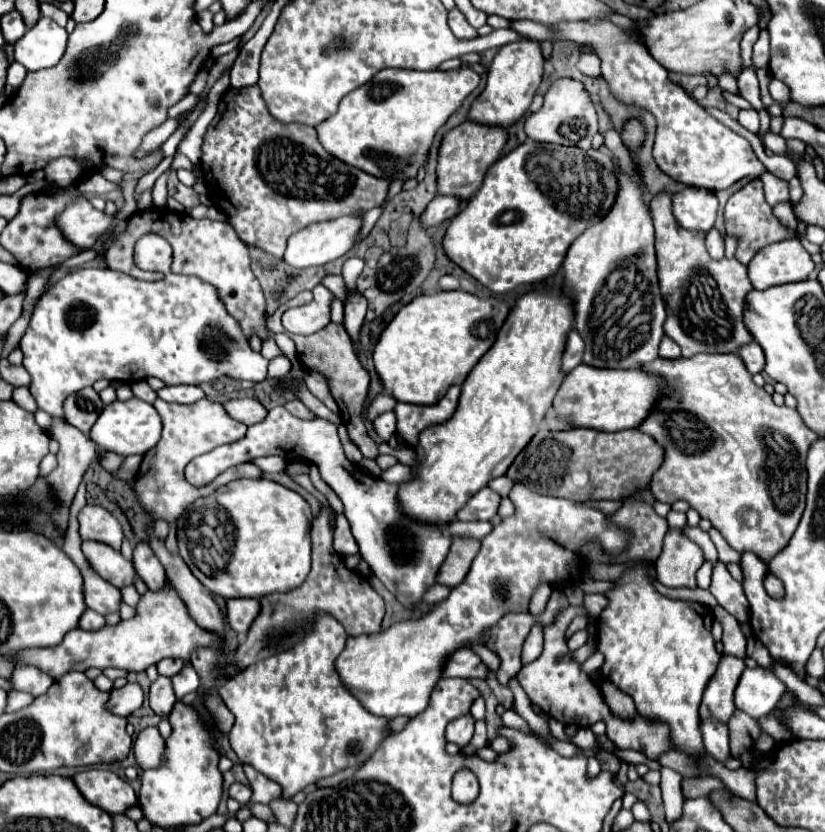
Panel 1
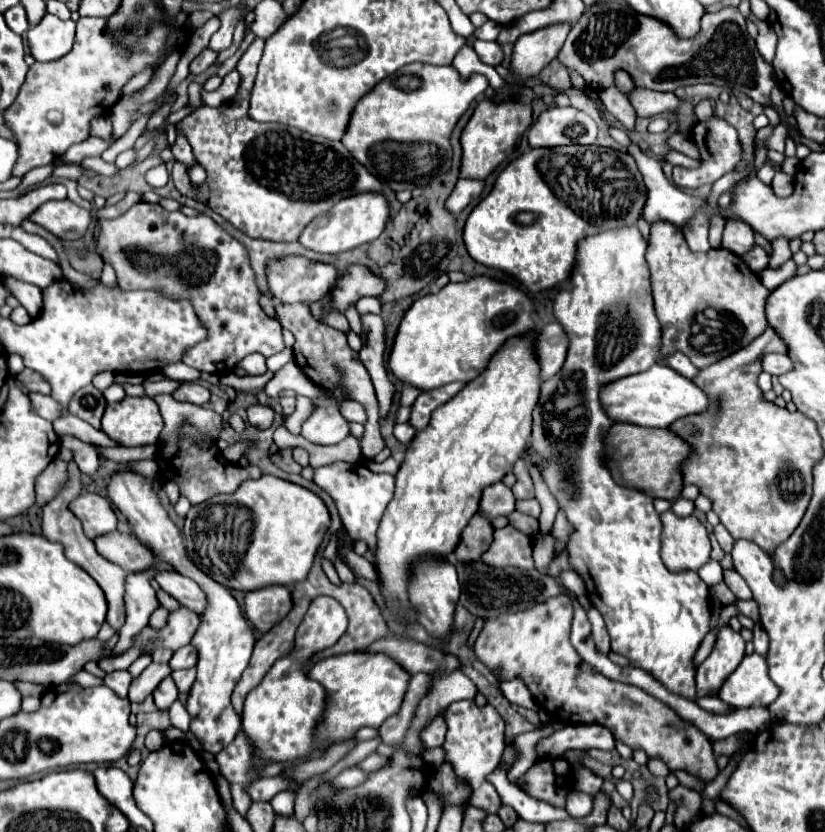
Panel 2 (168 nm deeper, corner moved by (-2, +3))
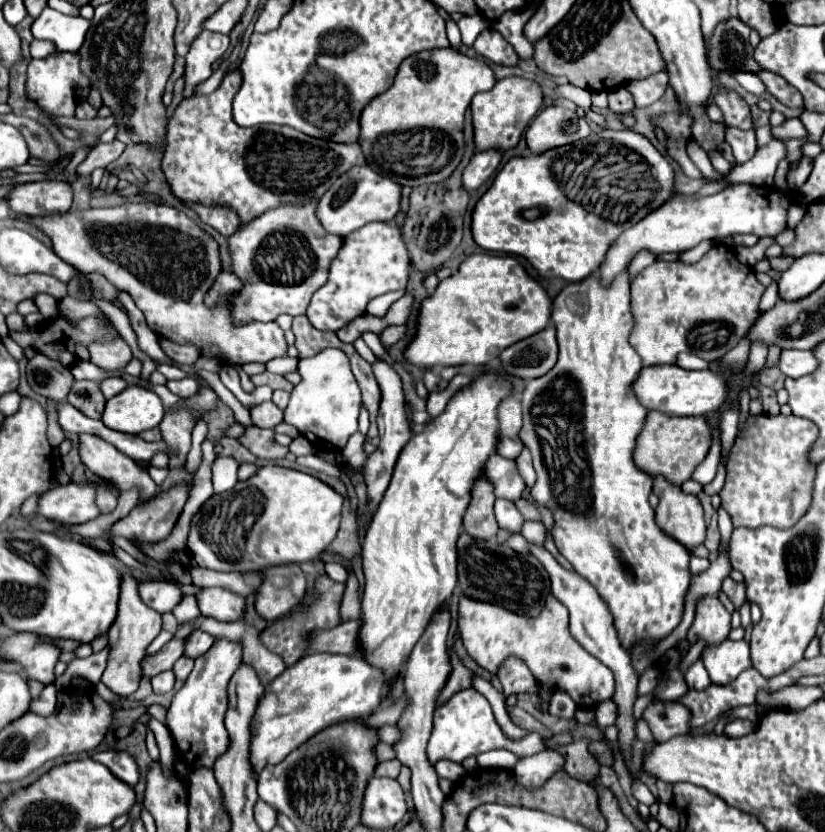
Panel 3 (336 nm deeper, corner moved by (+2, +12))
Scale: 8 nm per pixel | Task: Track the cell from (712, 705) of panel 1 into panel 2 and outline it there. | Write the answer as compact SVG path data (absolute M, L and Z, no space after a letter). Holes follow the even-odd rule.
M722 626L716 634L714 650L710 656L696 668L696 686L698 696L708 696L708 692L718 692L724 680L740 660L744 658L744 640L730 626Z

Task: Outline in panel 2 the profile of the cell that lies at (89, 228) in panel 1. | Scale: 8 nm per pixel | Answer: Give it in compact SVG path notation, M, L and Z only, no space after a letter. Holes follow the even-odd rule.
M52 200L42 204L38 210L34 210L28 216L30 222L46 228L54 236L66 238L66 240L78 240L84 236L88 224L90 224L90 212L76 206L70 200Z

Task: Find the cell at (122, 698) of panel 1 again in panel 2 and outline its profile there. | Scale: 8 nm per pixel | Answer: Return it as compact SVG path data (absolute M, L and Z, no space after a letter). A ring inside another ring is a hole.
M152 662L138 678L132 680L130 684L130 694L128 700L130 702L142 702L148 694L152 694L156 690L156 686L172 674L172 668L168 664L156 664Z

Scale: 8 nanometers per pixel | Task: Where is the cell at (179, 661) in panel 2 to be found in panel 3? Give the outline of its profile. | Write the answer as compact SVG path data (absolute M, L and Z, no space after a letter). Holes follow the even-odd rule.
M192 631L188 637L186 637L186 643L184 643L184 655L190 657L190 659L196 659L200 655L204 655L214 643L214 637L204 633L204 631Z

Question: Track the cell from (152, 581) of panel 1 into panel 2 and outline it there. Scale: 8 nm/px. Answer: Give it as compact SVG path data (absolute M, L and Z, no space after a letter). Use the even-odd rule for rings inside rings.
M162 572L156 576L156 580L162 586L162 590L180 600L188 610L196 614L202 614L206 610L208 598L204 598L204 590L200 590L200 586L196 586L196 582L192 582L190 578L184 578L182 574Z

